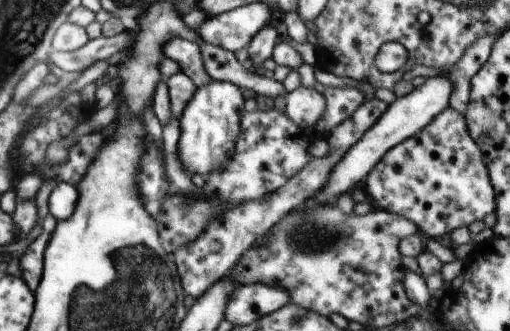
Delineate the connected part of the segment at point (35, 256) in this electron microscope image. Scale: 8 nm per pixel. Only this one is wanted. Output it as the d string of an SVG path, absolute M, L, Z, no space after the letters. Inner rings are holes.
M48 212L48 216L44 218L42 225L42 234L26 248L22 256L20 256L19 268L21 277L25 279L30 288L36 288L38 282L40 282L40 278L42 278L44 250L46 250L46 244L48 244L50 234L52 234L54 228L56 228L56 219L50 212Z

